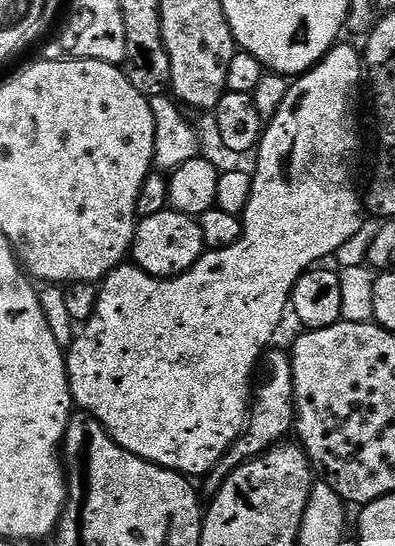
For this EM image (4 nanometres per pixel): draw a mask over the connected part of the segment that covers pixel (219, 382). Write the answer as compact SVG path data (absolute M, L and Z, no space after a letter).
M337 44L335 47L330 50L330 52L325 55L322 60L316 64L311 70L307 70L303 74L298 75L288 85L287 95L285 96L285 100L281 100L281 108L277 108L277 112L272 118L266 123L265 129L263 131L262 138L259 139L259 145L257 147L257 153L254 155L255 158L255 170L253 169L253 173L251 174L251 191L249 192L249 204L246 208L243 209L241 215L241 221L243 224L243 235L239 237L233 244L229 244L225 248L221 248L220 250L207 250L201 255L201 257L197 260L197 264L193 264L193 268L191 270L185 271L184 274L177 275L176 278L154 278L153 275L145 273L145 271L134 264L120 264L115 267L114 270L111 271L110 274L107 275L106 278L103 279L101 285L99 286L99 295L97 296L97 308L93 312L93 316L88 320L88 322L76 333L69 349L66 351L65 357L67 360L67 379L69 380L69 384L71 385L71 400L72 403L82 413L91 414L96 418L96 420L103 425L104 428L107 429L108 434L110 434L113 441L117 443L121 448L125 448L125 452L133 452L133 456L137 456L141 460L145 460L146 462L152 462L153 464L157 464L158 466L164 466L166 470L175 470L179 474L184 476L192 476L191 474L199 474L199 476L206 476L212 468L218 464L222 458L226 456L229 452L229 448L232 444L235 443L238 438L243 435L243 428L247 424L247 419L249 417L249 403L253 398L253 378L251 382L251 373L256 373L257 367L260 365L261 359L265 353L265 351L272 345L271 342L275 338L275 333L279 330L279 325L283 322L283 313L286 315L289 310L289 303L291 300L291 290L295 287L295 282L298 280L302 274L306 274L308 270L312 269L316 264L322 263L319 262L322 258L330 259L339 248L351 236L358 232L359 229L362 228L363 223L365 221L365 206L361 201L361 194L355 191L355 178L351 175L351 165L355 162L355 157L359 154L359 130L355 127L355 110L351 107L351 101L355 98L355 85L358 82L362 83L365 78L365 67L363 64L363 60L358 49L354 50L351 46L343 46L344 44Z

